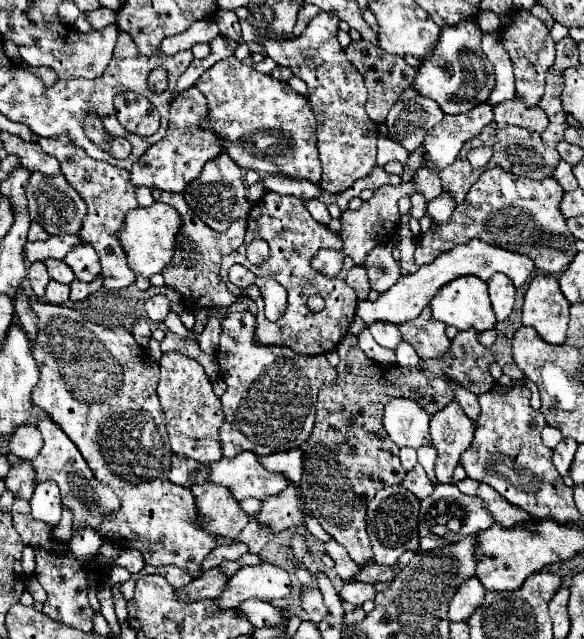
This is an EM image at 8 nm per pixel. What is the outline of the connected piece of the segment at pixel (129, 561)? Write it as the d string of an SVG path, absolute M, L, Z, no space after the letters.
M121 549L119 557L107 563L107 569L113 567L113 565L125 567L129 573L139 573L145 567L145 561L143 561L141 553L137 553L137 549Z

